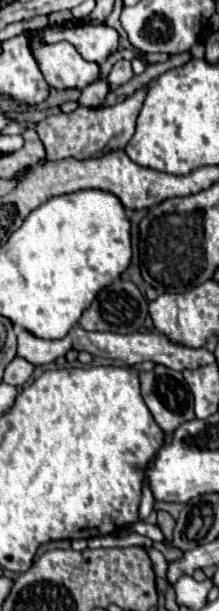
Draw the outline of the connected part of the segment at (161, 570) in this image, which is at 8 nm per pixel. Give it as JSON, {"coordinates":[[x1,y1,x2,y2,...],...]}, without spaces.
{"coordinates":[[149,548,149,556,153,560,153,570,155,570,157,578,163,578,167,582,167,568,169,568,167,558,157,548]]}

